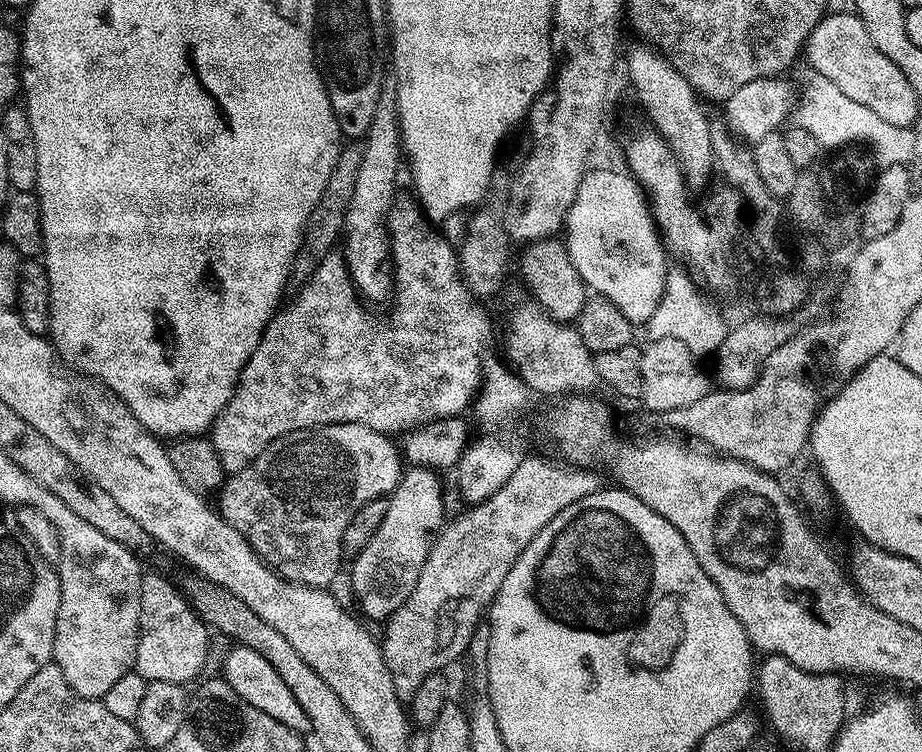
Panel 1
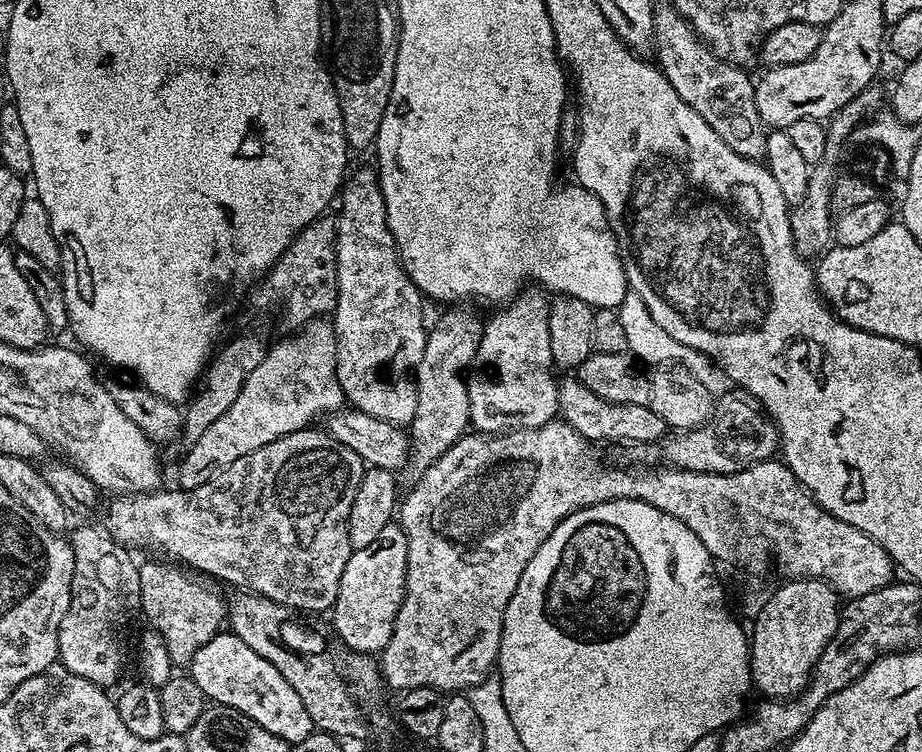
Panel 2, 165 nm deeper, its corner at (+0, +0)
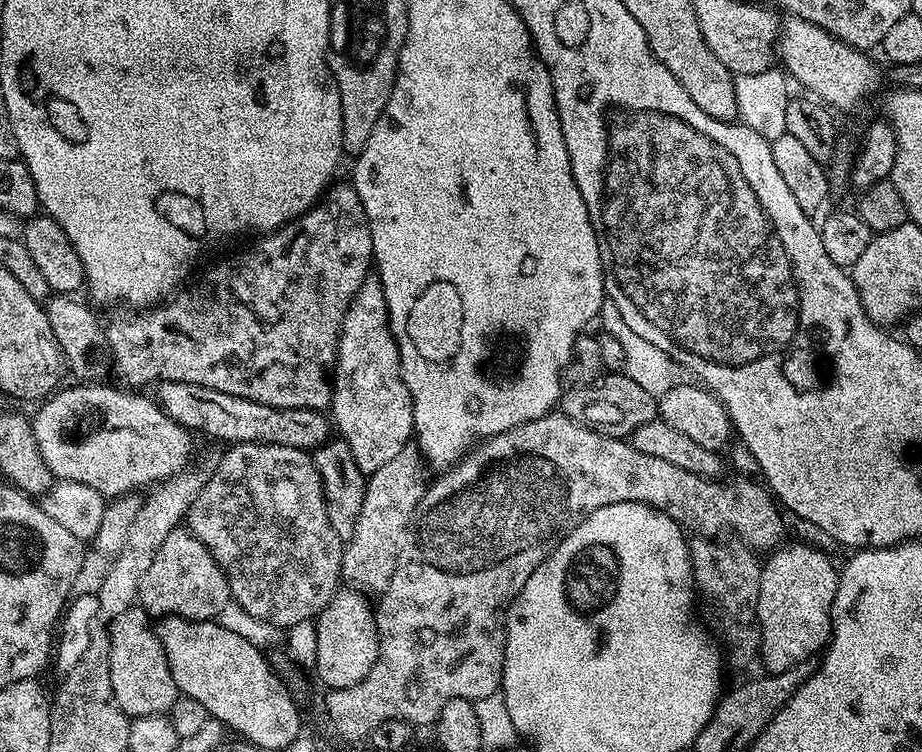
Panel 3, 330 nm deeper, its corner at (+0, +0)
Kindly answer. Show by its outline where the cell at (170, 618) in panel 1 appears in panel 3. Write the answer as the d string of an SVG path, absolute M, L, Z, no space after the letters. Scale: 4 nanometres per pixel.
M187 527L175 528L162 542L146 578L140 583L139 607L152 618L181 616L187 620L210 620L219 617L222 606L230 602L226 574L210 550Z

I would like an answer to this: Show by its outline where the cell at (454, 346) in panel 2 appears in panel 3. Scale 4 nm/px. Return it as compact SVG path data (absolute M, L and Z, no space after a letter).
M409 446L367 477L362 514L358 516L354 538L344 545L340 574L345 585L365 594L383 594L388 589L400 555L409 543L412 522L416 519L426 491L424 468L426 464L421 453Z

